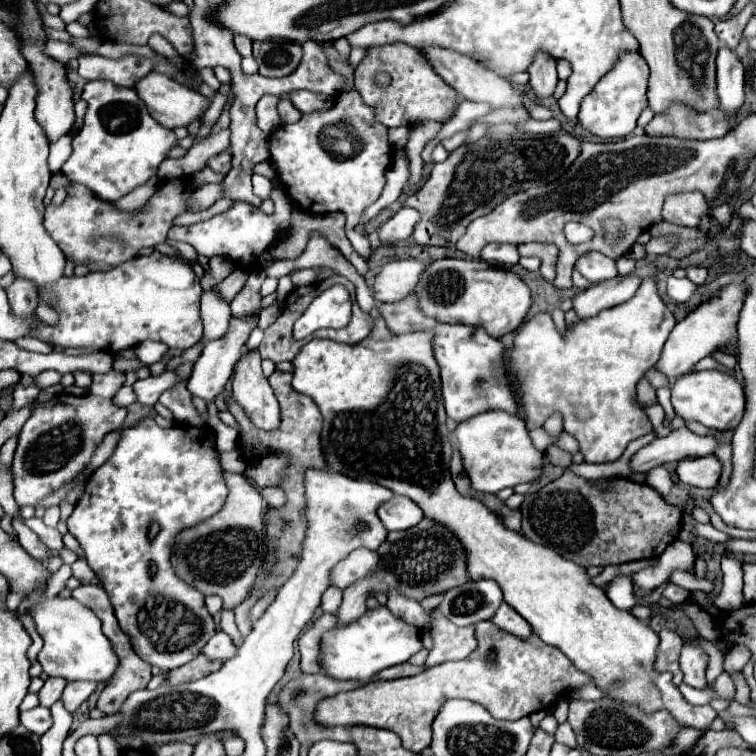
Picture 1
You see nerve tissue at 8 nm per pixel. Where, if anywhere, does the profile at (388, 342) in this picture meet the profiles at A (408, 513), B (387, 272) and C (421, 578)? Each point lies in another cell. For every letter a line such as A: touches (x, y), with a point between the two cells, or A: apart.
A: touches (412, 501)
B: apart
C: touches (458, 540)

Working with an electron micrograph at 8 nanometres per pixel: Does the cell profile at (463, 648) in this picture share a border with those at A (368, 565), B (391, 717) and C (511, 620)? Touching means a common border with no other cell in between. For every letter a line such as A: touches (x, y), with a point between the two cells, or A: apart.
A: apart
B: touches (464, 657)
C: apart

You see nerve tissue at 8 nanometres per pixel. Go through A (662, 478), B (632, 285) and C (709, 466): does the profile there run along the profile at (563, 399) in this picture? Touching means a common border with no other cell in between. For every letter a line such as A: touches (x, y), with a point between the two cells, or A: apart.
A: apart
B: touches (614, 305)
C: apart

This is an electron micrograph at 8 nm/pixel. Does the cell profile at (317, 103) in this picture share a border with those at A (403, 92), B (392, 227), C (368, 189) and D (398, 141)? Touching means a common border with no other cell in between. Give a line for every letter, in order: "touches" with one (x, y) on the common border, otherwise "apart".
A: apart
B: apart
C: touches (321, 109)
D: apart

